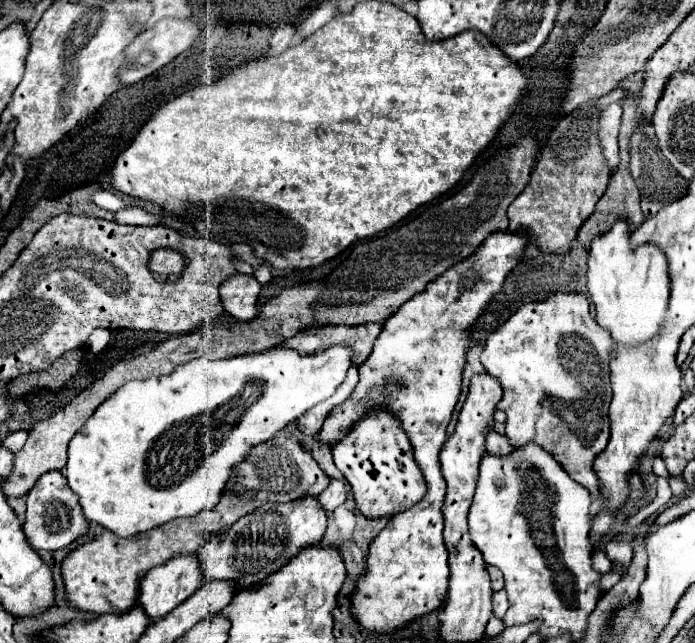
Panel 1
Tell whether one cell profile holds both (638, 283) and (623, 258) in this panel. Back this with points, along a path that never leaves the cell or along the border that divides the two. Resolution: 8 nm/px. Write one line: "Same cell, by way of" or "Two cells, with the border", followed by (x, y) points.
Same cell, by way of (635, 282)

